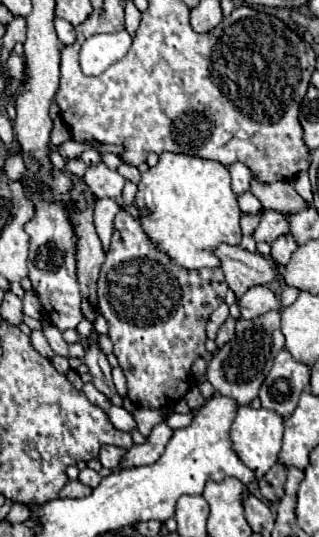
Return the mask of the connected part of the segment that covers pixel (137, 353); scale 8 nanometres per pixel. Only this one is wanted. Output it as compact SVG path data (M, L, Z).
M124 209L114 219L112 243L98 279L98 311L108 321L108 335L114 343L114 355L120 361L128 381L128 397L138 407L160 409L180 401L190 389L190 367L198 357L210 359L206 351L206 321L210 313L224 301L228 285L220 269L184 269L174 265L172 259L160 251L150 237L142 231L140 223Z

